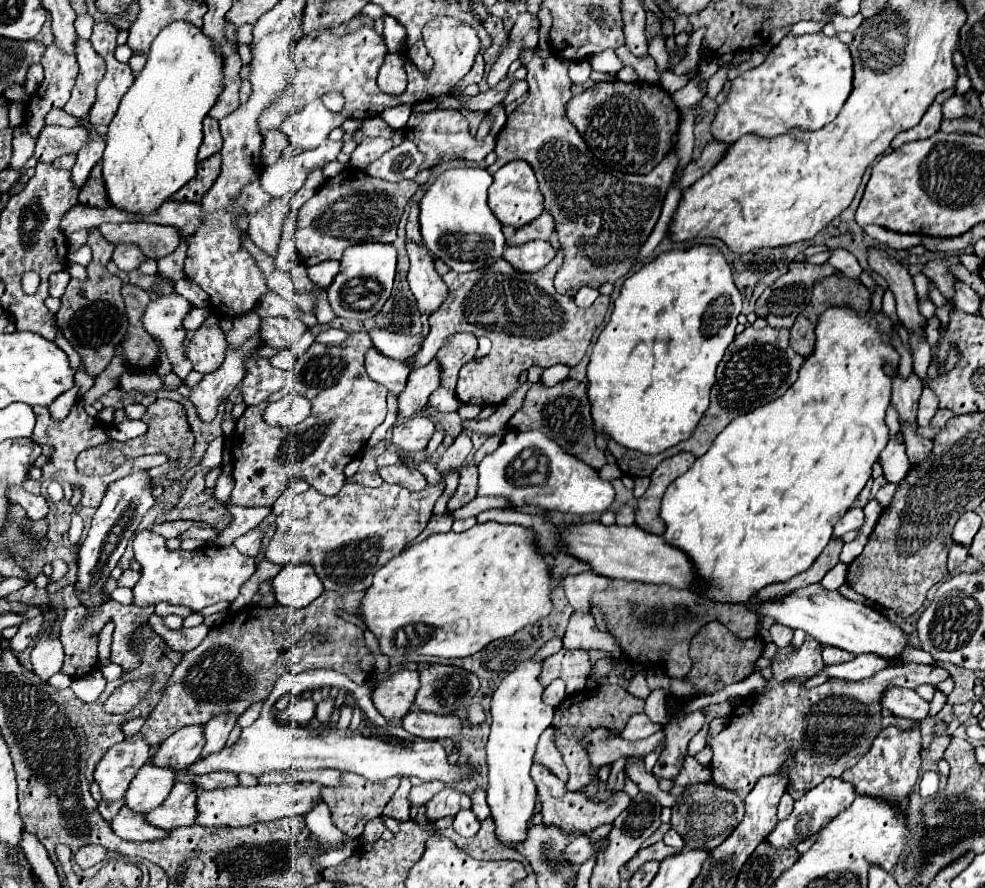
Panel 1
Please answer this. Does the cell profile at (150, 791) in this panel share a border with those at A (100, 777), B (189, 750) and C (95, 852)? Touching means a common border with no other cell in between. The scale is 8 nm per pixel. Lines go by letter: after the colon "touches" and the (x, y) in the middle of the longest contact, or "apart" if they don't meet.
A: touches (133, 777)
B: touches (164, 767)
C: apart

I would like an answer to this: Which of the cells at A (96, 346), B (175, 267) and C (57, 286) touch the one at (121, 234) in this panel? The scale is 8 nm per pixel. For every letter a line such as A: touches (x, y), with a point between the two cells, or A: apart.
A: touches (105, 238)
B: touches (171, 252)
C: apart

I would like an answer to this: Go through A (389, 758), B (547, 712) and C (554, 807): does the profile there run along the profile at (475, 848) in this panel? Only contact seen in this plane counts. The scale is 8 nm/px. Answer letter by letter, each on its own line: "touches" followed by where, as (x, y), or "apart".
A: apart
B: touches (495, 835)
C: apart

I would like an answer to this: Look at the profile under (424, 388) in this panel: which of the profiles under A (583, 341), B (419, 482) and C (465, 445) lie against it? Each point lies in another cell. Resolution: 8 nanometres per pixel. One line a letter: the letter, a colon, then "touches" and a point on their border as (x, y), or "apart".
A: touches (424, 364)
B: apart
C: apart

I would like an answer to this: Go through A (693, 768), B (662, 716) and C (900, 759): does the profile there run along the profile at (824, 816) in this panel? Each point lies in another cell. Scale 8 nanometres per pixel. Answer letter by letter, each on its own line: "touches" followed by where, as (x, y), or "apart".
A: apart
B: apart
C: touches (850, 783)

